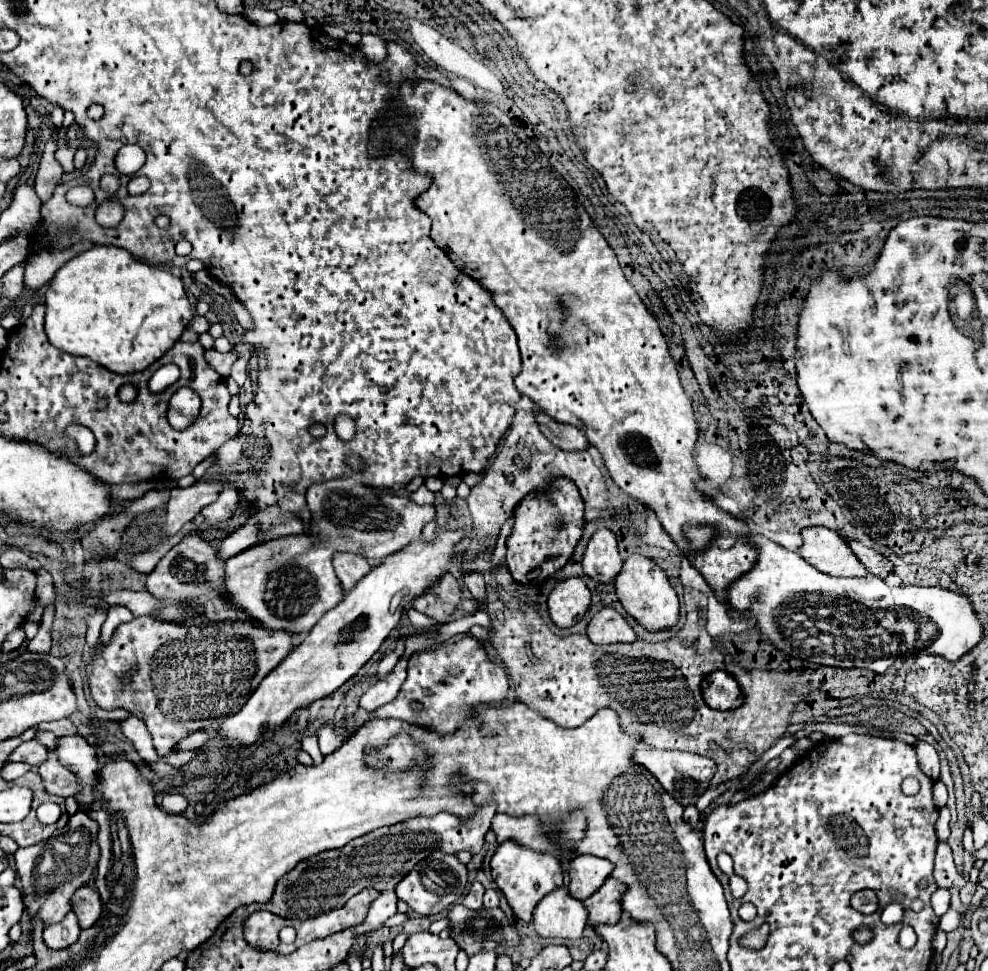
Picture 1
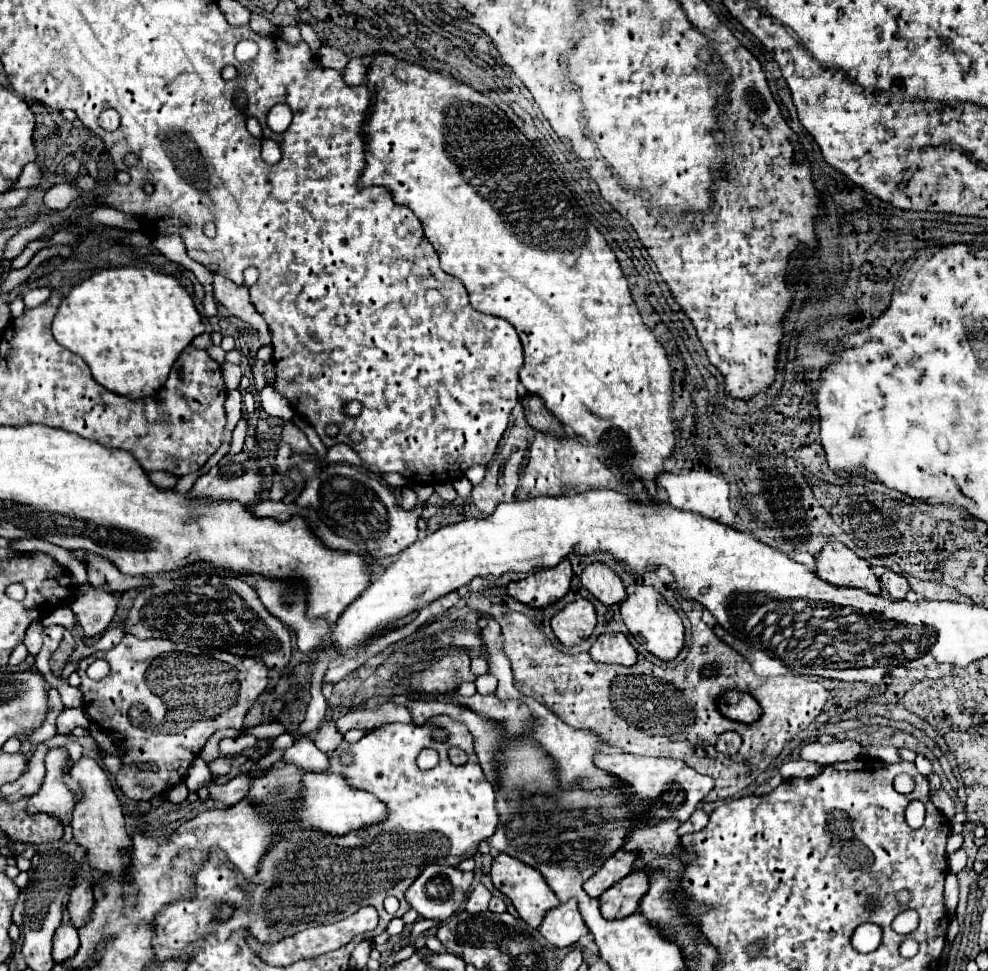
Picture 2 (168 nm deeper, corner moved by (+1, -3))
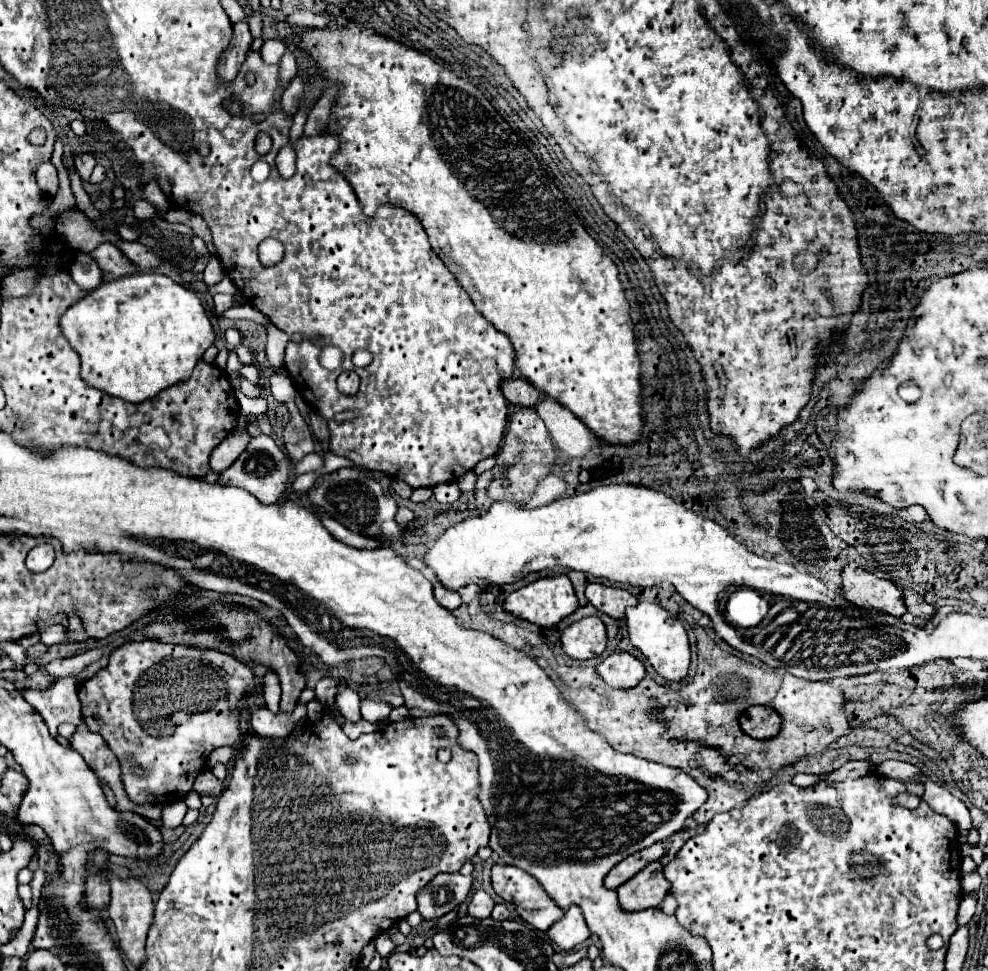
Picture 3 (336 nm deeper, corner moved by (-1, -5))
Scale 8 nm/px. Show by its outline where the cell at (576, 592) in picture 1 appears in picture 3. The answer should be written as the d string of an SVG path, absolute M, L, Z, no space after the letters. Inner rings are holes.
M595 616L579 620L563 632L561 646L569 658L575 658L575 660L595 658L603 654L607 646L605 624Z

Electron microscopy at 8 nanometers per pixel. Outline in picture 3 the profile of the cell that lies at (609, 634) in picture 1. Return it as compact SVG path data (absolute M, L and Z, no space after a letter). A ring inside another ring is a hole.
M615 652L603 664L597 666L597 672L611 688L621 690L635 688L635 684L645 678L643 662L627 652Z

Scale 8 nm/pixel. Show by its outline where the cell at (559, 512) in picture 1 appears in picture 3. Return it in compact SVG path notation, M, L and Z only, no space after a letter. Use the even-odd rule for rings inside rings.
M555 576L555 578L541 578L541 580L535 580L527 586L523 586L521 590L515 590L507 596L505 604L503 604L503 610L513 614L515 618L521 618L521 620L527 620L531 624L537 624L541 628L553 628L557 626L563 618L567 618L569 614L573 614L577 610L579 602L577 602L577 596L575 596L575 590L573 590L573 584L567 576Z

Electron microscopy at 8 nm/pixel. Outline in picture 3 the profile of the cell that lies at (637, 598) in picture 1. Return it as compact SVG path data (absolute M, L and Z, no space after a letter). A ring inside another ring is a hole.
M639 602L635 608L627 608L625 620L627 620L631 644L651 662L657 674L661 674L667 682L681 682L683 678L687 678L689 664L691 664L691 652L689 652L687 632L677 618L673 618L659 604Z

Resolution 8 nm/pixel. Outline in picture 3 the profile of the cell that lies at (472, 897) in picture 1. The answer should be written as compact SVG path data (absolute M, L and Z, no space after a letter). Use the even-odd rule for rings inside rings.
M479 890L479 892L475 892L475 896L471 898L469 914L471 914L473 918L477 918L477 920L489 918L493 906L495 906L495 902L491 900L491 896L489 896L485 890Z

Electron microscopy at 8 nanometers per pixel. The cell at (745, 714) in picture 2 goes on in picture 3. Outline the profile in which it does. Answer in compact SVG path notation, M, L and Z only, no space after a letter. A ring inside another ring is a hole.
M751 706L743 716L741 716L741 728L745 734L757 740L769 740L777 736L781 726L781 718L773 708L765 706Z

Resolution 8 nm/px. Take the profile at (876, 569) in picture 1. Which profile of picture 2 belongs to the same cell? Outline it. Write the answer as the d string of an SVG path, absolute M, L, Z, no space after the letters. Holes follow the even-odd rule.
M889 568L879 576L879 582L889 592L889 596L895 598L895 600L903 600L905 594L909 592L907 578L901 576L901 574L897 574L897 572L893 572L893 570L889 570Z

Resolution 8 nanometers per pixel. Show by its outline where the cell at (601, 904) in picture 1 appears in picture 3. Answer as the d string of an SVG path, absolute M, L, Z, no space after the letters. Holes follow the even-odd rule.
M653 862L617 888L621 906L631 910L655 908L669 894L669 882L663 876L661 862Z

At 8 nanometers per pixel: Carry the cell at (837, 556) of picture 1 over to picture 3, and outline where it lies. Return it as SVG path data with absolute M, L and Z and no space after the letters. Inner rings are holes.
M849 562L843 568L843 594L857 608L871 608L881 614L891 614L901 618L907 608L903 602L903 592L889 580L881 580L875 574L863 570L859 564Z

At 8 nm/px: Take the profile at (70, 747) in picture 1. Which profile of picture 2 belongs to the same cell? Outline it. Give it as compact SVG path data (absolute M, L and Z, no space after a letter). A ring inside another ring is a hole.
M81 756L73 764L71 778L75 778L75 782L81 788L81 798L75 804L73 822L71 822L73 838L77 844L81 844L87 850L89 864L95 870L117 876L129 864L129 858L123 856L121 850L127 850L131 846L131 838L129 838L127 828L125 828L123 808L121 808L121 804L119 804L119 800L111 788L111 782L109 782L107 774L101 770L101 766L97 764L97 760L91 756Z

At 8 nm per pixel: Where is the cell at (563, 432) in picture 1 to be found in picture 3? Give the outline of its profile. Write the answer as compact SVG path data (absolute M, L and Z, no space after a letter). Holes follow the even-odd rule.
M511 376L505 380L505 384L501 384L501 392L515 406L535 406L539 400L539 390L521 376Z

